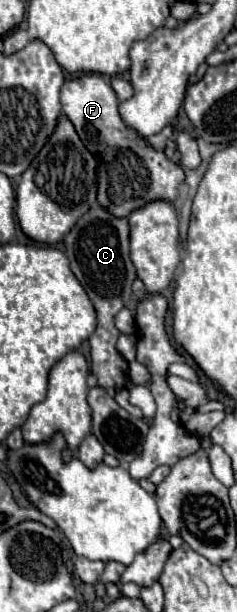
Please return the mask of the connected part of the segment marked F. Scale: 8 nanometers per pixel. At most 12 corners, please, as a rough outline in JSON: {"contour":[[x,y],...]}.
{"contour":[[101,75],[61,87],[99,159],[97,203],[127,217],[177,201],[181,165],[121,121]]}

